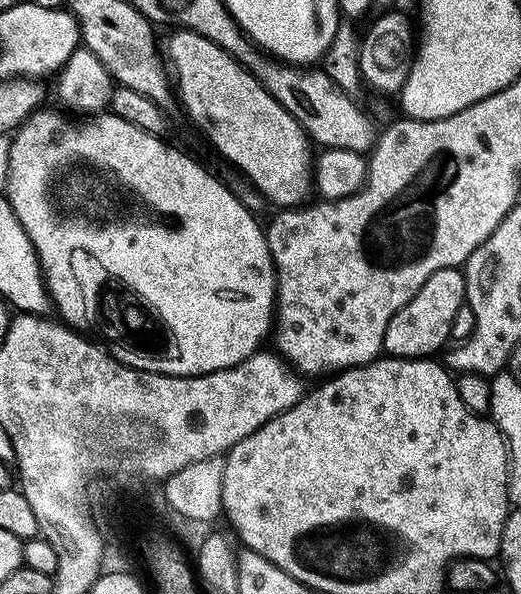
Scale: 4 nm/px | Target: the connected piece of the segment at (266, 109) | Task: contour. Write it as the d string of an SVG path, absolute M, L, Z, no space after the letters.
M173 30L169 36L169 41L164 41L163 44L163 56L167 61L168 71L171 73L172 83L175 85L175 96L181 104L185 107L185 112L189 115L189 120L206 136L207 139L213 143L213 148L222 156L225 160L230 160L232 167L243 173L246 181L252 184L253 187L258 188L261 191L262 196L265 197L266 201L270 205L278 204L276 207L278 209L284 210L286 208L297 208L298 206L304 205L306 201L310 199L309 195L314 195L315 185L314 185L314 160L315 152L311 147L311 141L305 134L305 129L302 128L300 122L295 119L290 112L282 104L279 103L275 97L270 94L265 87L262 86L260 82L254 78L253 75L249 73L248 68L244 64L240 64L234 56L227 50L223 50L219 46L215 46L215 42L211 42L207 38L203 38L203 34L195 34L194 32L188 30Z

